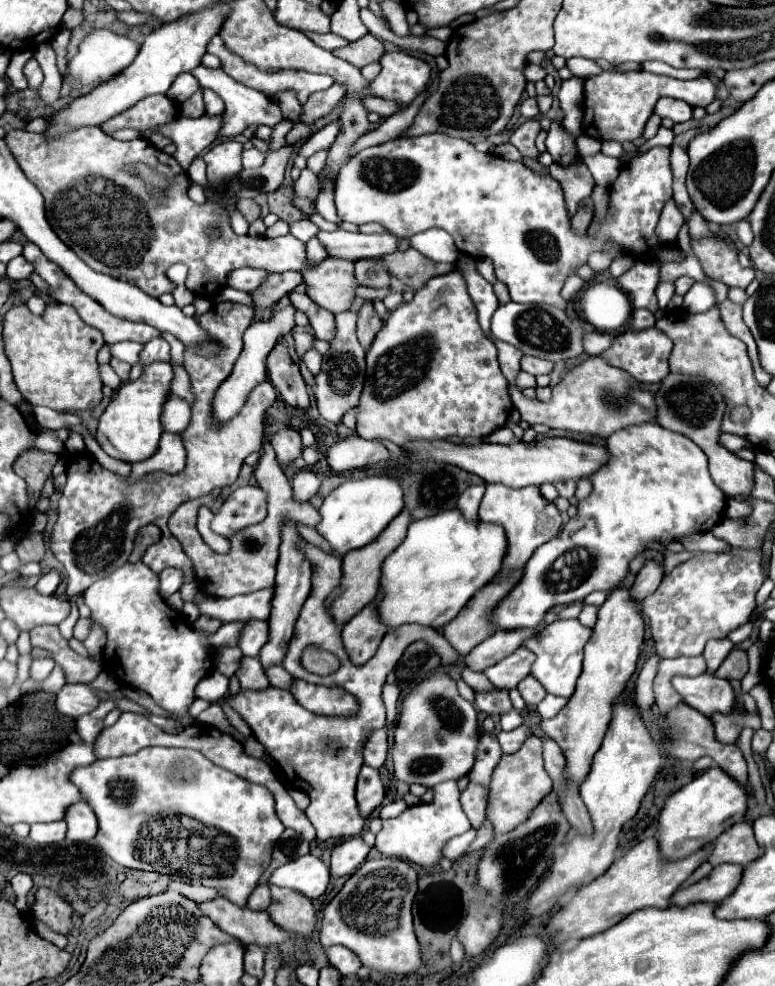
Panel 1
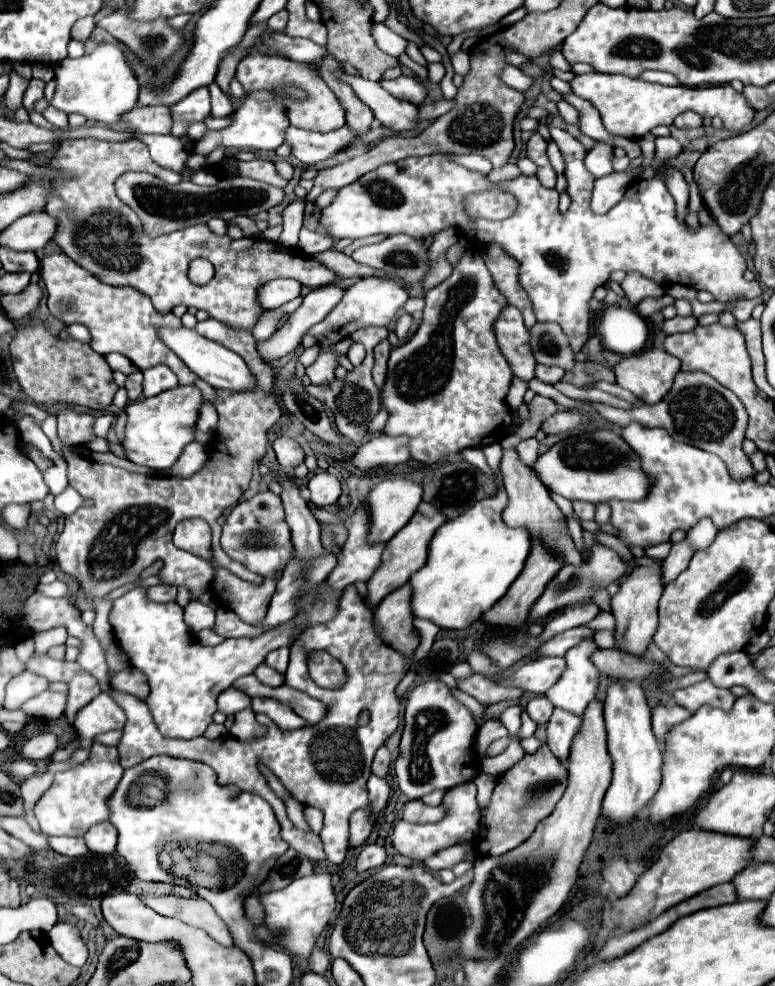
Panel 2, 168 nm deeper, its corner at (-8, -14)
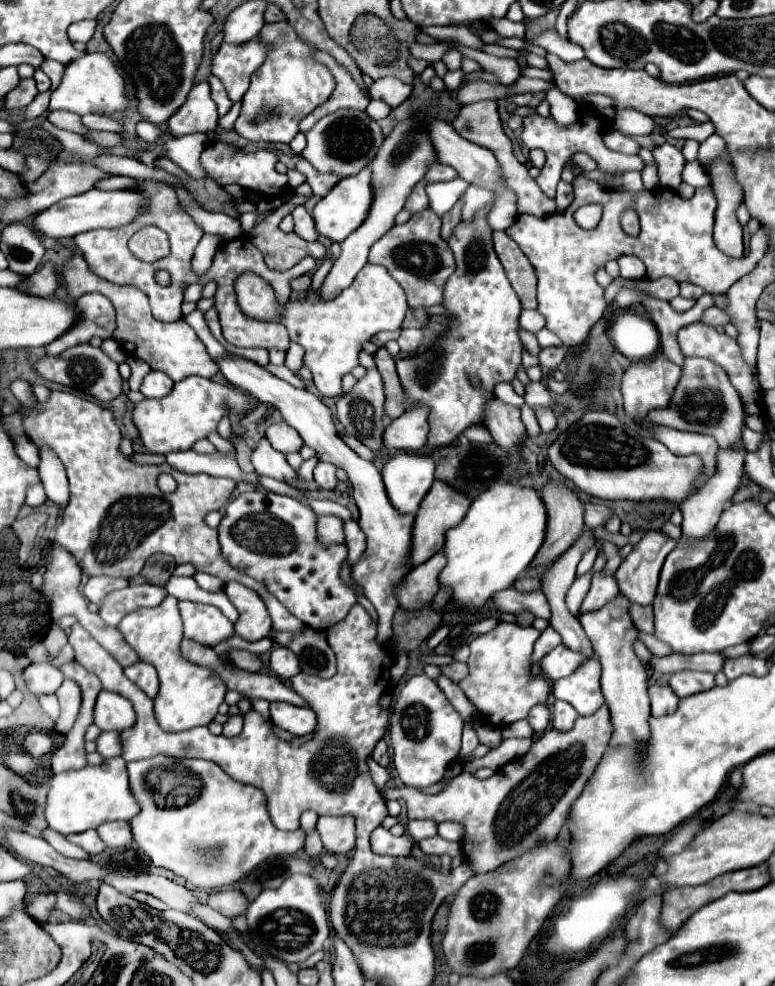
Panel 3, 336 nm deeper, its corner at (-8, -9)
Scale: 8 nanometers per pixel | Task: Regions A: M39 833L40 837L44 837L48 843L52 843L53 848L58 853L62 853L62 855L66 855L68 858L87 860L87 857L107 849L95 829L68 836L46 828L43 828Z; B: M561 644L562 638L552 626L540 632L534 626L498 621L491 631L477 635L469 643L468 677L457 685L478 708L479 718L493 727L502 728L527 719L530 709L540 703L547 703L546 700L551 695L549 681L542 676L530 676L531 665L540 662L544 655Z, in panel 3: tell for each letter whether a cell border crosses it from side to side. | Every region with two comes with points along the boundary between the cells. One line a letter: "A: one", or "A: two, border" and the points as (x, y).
A: two, border (66, 836), (65, 838), (68, 841), (83, 848), (89, 855)
B: two, border (541, 632), (532, 647), (529, 658), (531, 664)

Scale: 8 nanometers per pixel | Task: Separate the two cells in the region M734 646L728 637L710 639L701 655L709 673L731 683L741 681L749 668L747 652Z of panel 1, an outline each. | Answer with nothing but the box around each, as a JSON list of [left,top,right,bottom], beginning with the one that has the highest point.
[[701,637,734,672],[711,647,748,683]]

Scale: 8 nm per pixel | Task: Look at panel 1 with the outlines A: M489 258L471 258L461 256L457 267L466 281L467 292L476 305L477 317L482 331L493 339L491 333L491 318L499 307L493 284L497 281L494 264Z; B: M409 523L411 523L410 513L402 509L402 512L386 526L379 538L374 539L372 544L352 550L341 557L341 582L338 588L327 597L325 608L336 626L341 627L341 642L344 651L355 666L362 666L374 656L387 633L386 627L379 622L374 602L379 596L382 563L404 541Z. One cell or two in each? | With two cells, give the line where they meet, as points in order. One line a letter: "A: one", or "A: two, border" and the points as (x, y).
A: two, border (477, 259), (475, 262), (476, 269), (492, 284)
B: two, border (373, 603), (367, 603), (341, 627)

